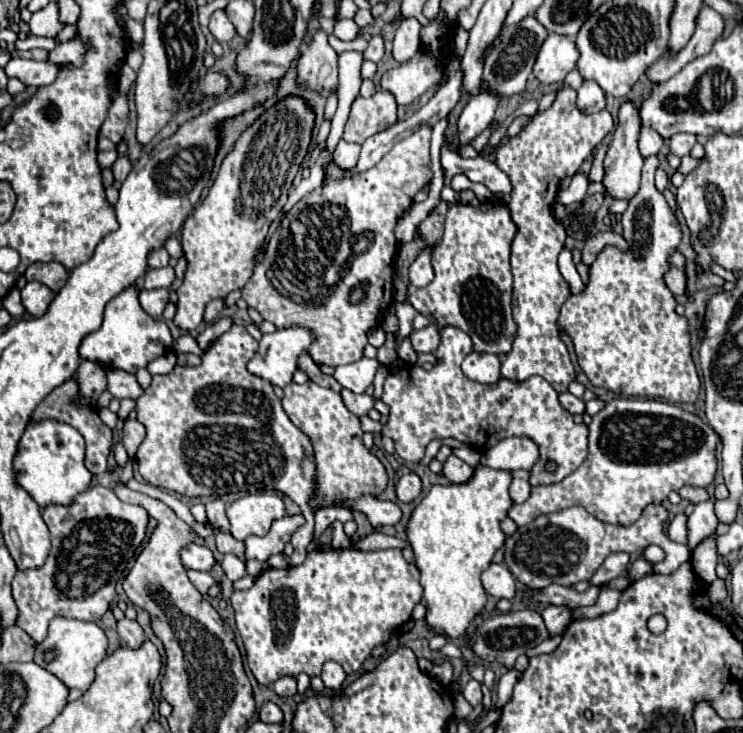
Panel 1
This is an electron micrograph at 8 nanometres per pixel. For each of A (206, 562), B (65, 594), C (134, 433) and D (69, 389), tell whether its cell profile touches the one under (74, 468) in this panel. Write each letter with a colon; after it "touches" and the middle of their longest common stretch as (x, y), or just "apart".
A: apart
B: touches (66, 505)
C: apart
D: touches (78, 433)

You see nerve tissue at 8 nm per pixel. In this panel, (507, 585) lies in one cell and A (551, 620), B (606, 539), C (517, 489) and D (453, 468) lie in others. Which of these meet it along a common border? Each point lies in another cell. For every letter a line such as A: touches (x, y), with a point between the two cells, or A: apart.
A: apart
B: touches (512, 573)
C: apart
D: apart

